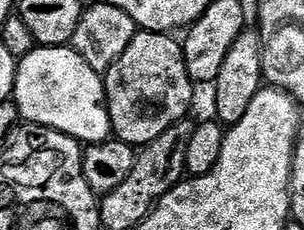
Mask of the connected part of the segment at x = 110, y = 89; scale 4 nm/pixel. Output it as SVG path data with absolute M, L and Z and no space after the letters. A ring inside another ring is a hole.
M138 30L131 46L105 71L103 79L109 127L123 142L134 146L155 142L159 134L167 134L171 126L190 115L195 85L187 74L185 49L176 35Z

